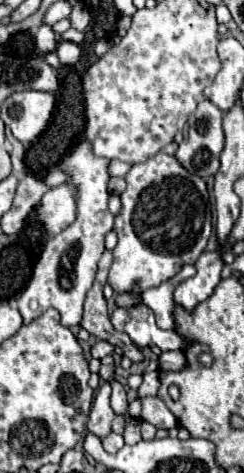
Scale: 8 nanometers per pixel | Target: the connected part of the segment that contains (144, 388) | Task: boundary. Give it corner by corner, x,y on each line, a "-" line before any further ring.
148,371
148,373
144,373
144,381
142,381
140,389
138,389
138,397
144,399
144,397
150,397
150,395
156,395
158,387
160,387
158,371

